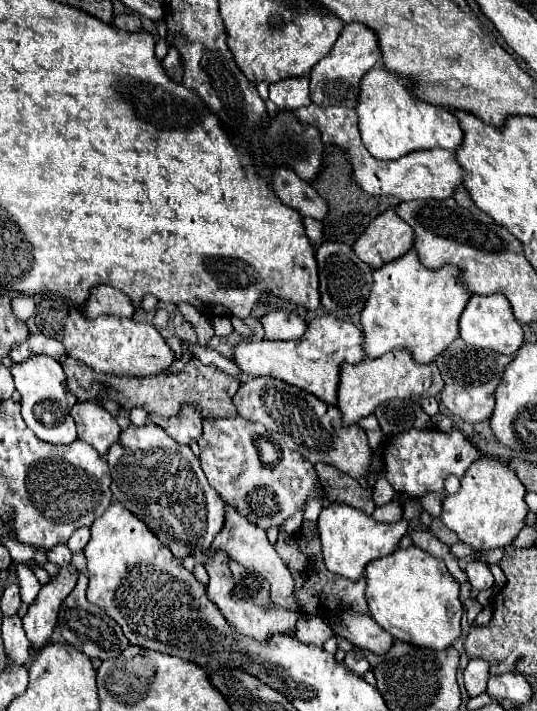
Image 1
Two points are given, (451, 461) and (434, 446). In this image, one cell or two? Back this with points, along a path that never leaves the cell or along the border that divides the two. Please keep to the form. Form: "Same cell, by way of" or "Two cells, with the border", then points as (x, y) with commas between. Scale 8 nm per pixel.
Same cell, by way of (448, 447)

